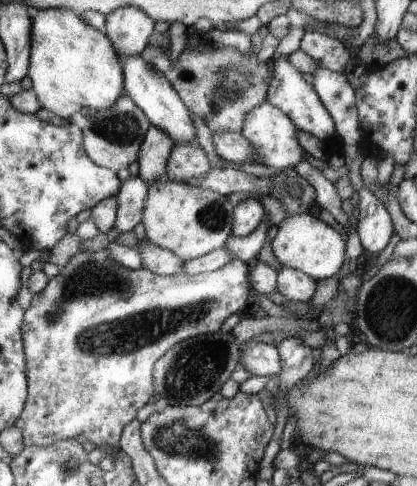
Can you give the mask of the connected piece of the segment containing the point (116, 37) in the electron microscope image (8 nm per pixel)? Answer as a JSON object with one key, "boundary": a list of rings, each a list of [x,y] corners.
{"boundary":[[[124,6],[105,15],[105,34],[114,44],[121,63],[126,56],[140,56],[152,42],[154,20],[136,6]]]}

